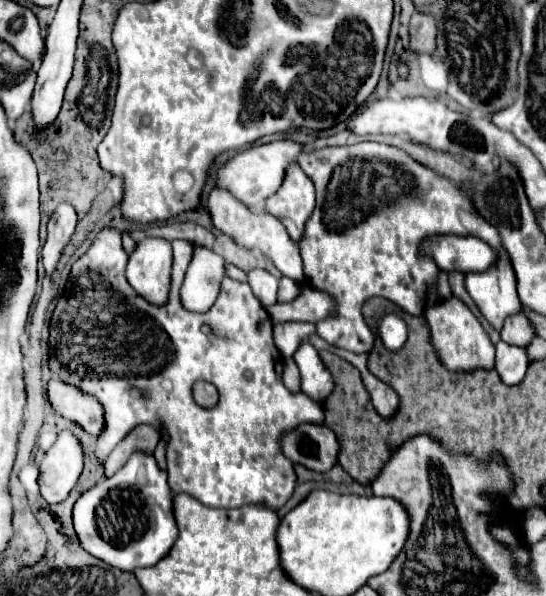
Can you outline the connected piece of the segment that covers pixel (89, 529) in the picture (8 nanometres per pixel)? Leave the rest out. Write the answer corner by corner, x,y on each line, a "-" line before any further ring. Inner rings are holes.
133,452
121,470
79,496
73,508
73,524
81,546
119,570
131,572
157,564
179,538
167,470
159,468
153,454

